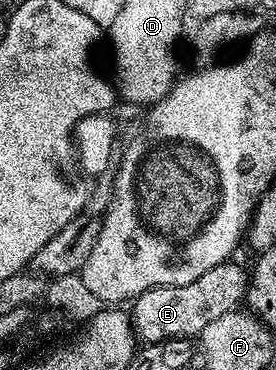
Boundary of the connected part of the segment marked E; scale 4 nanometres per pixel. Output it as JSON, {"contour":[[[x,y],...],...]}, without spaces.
{"contour":[[[233,262],[215,265],[215,269],[207,269],[203,277],[195,277],[195,281],[187,285],[156,287],[138,295],[131,303],[131,322],[138,340],[152,345],[165,343],[169,339],[185,339],[188,335],[197,337],[211,321],[215,321],[215,317],[223,317],[223,313],[234,310],[244,300],[247,271]]]}

